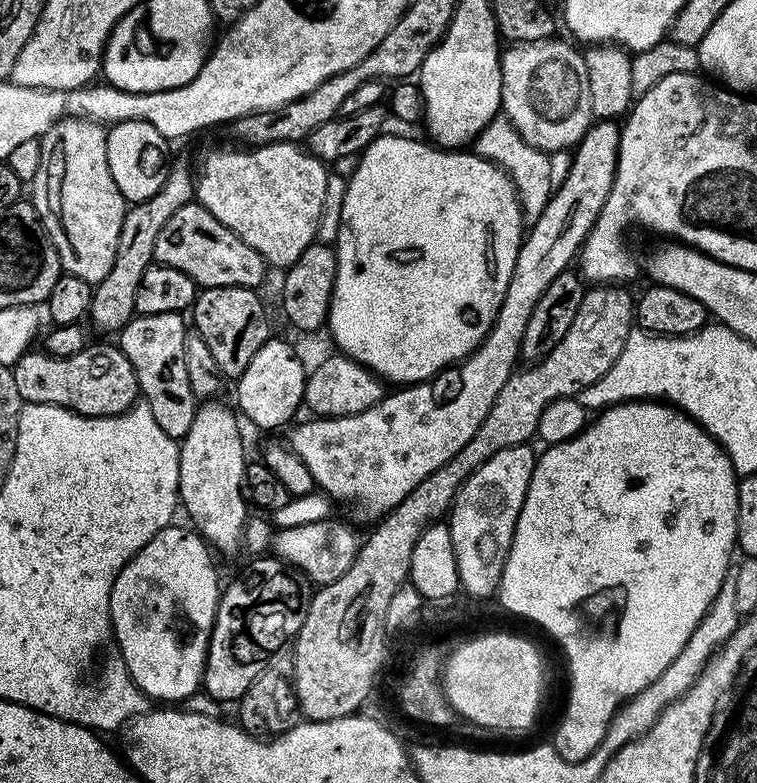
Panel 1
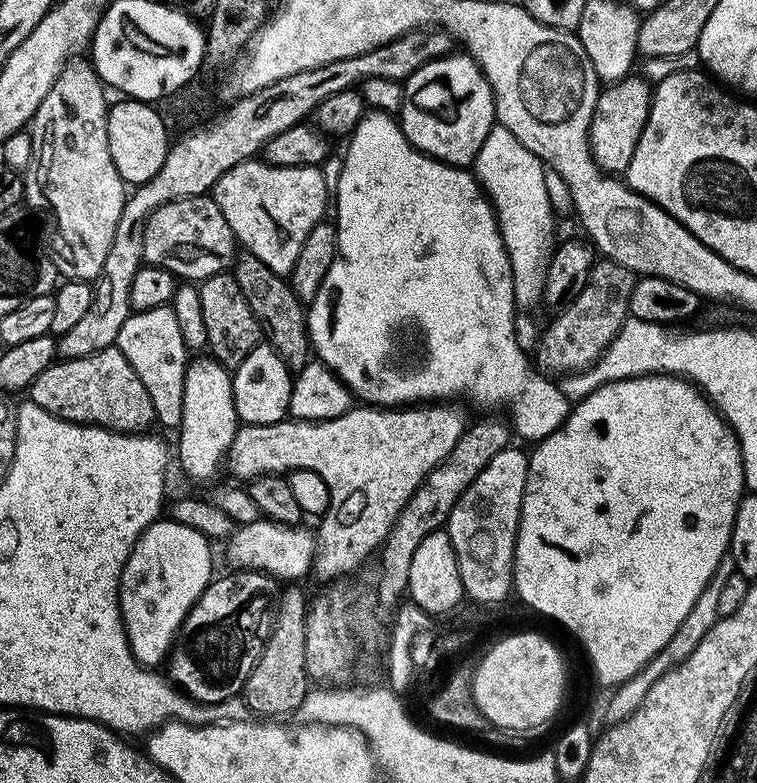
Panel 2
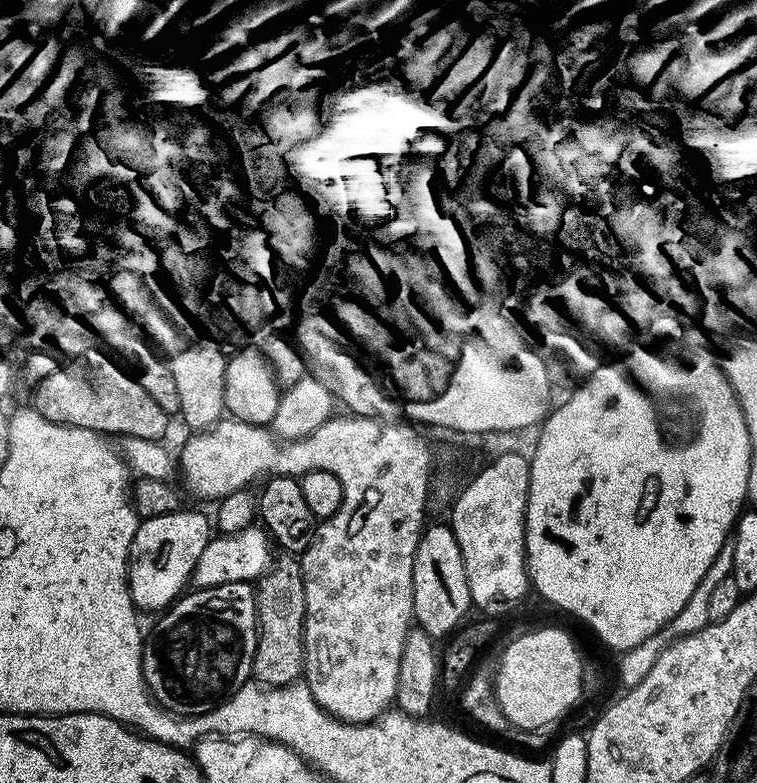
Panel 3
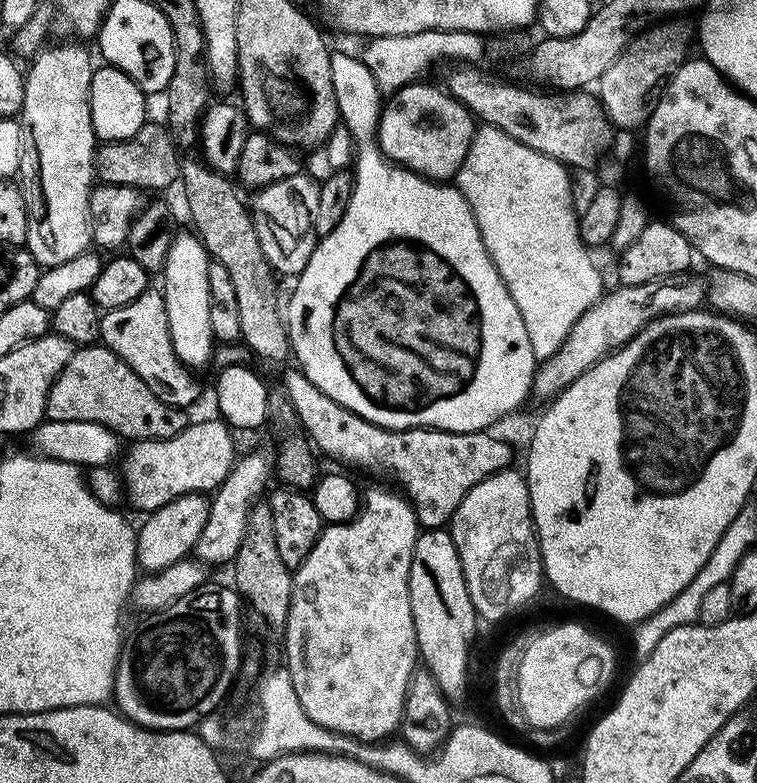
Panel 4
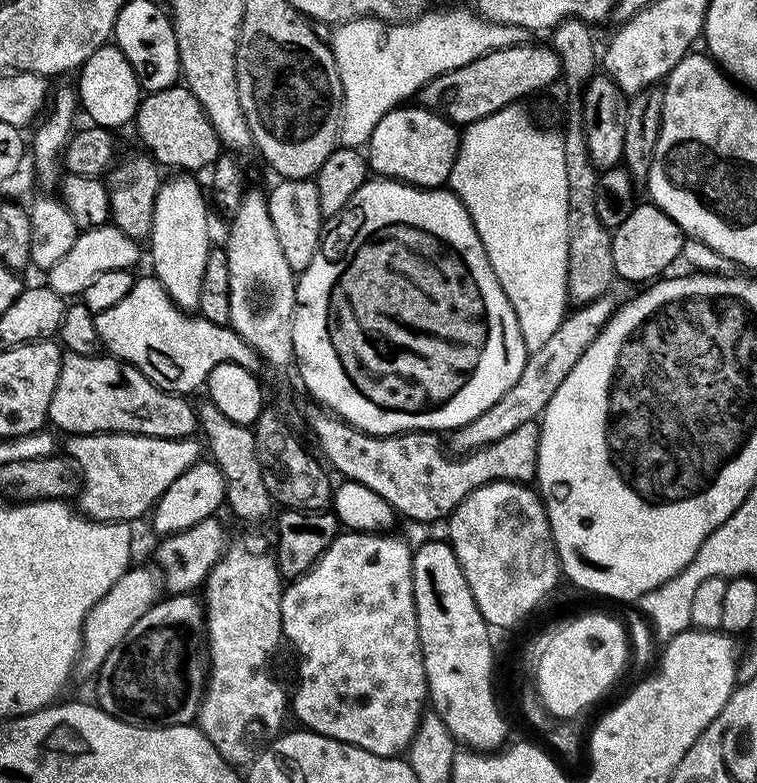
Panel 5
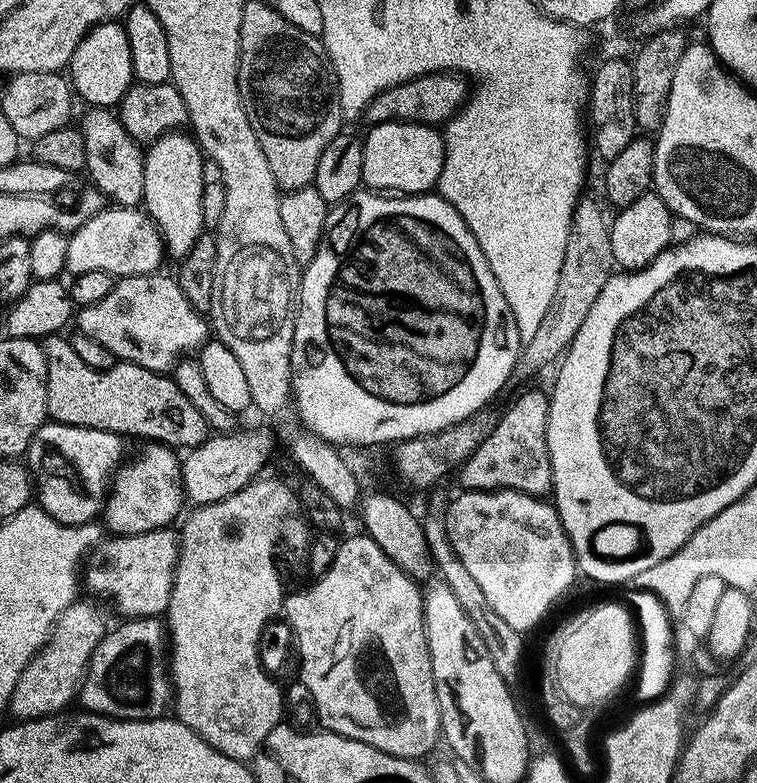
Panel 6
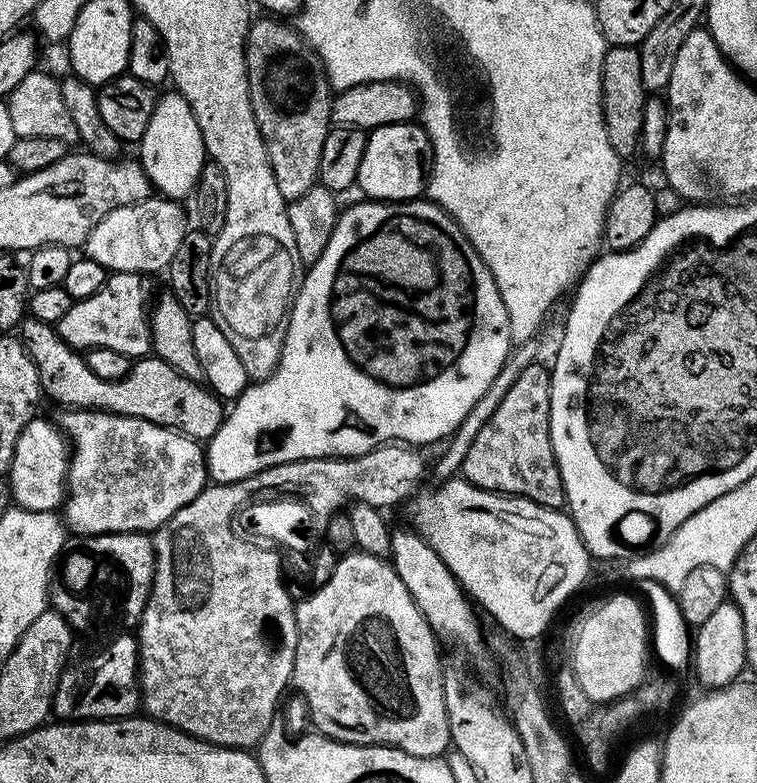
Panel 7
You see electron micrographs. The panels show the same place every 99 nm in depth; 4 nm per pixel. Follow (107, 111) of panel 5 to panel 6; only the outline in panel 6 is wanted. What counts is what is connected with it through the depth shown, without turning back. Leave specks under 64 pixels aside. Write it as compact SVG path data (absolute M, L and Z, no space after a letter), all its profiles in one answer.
M105 22L96 24L89 30L82 42L78 42L78 50L74 50L66 72L75 95L79 99L81 96L86 102L85 105L115 109L134 83L130 42L123 23Z

